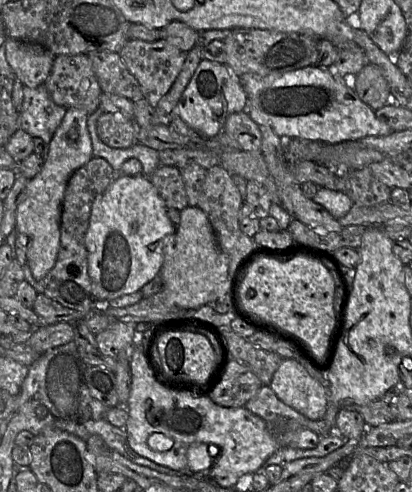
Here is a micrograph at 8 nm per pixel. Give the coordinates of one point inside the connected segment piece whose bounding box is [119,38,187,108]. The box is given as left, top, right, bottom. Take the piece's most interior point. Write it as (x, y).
(156, 65)

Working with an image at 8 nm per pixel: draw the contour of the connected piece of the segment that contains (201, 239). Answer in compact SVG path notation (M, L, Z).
M188 206L181 210L181 222L176 232L168 237L164 248L164 263L160 272L164 291L169 301L184 309L198 309L201 306L216 304L231 293L229 256L219 247L212 225L198 206Z

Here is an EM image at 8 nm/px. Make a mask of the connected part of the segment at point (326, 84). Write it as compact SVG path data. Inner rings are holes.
M307 66L279 75L266 77L253 73L240 76L240 82L246 92L245 112L259 126L270 127L283 139L300 138L328 144L339 144L346 141L359 140L368 136L387 136L393 131L380 121L375 111L366 105L355 91L356 76L346 74L345 83L339 82L334 71L320 66Z

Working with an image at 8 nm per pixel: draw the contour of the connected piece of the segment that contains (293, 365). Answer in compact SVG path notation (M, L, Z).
M283 359L269 385L287 406L311 420L324 418L328 406L326 383L311 376L295 359Z

